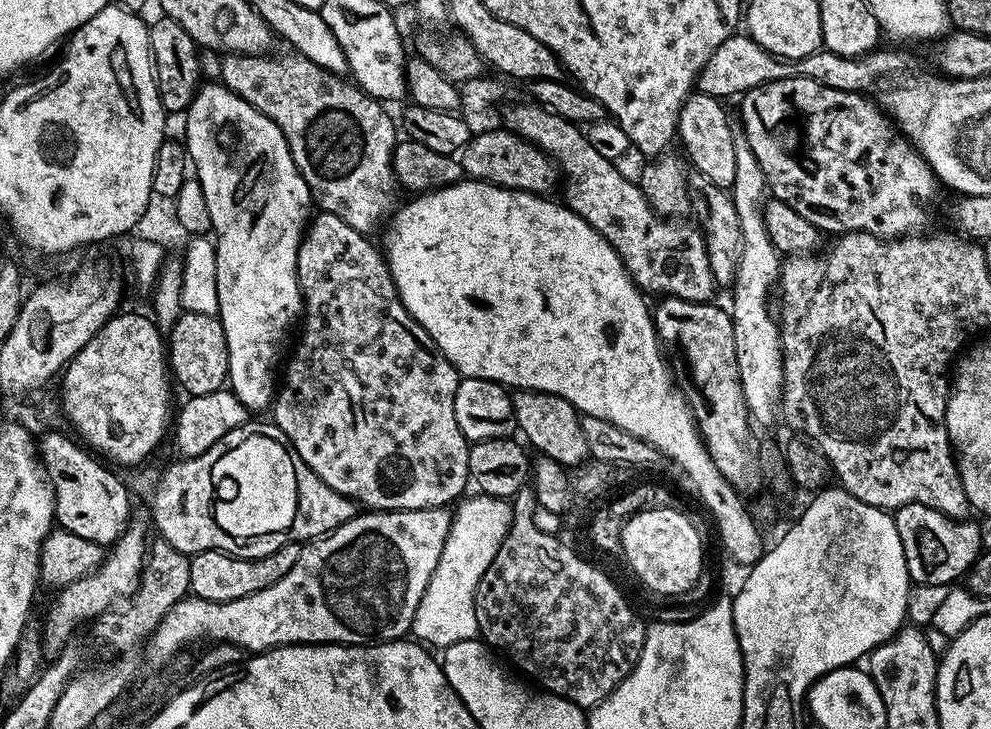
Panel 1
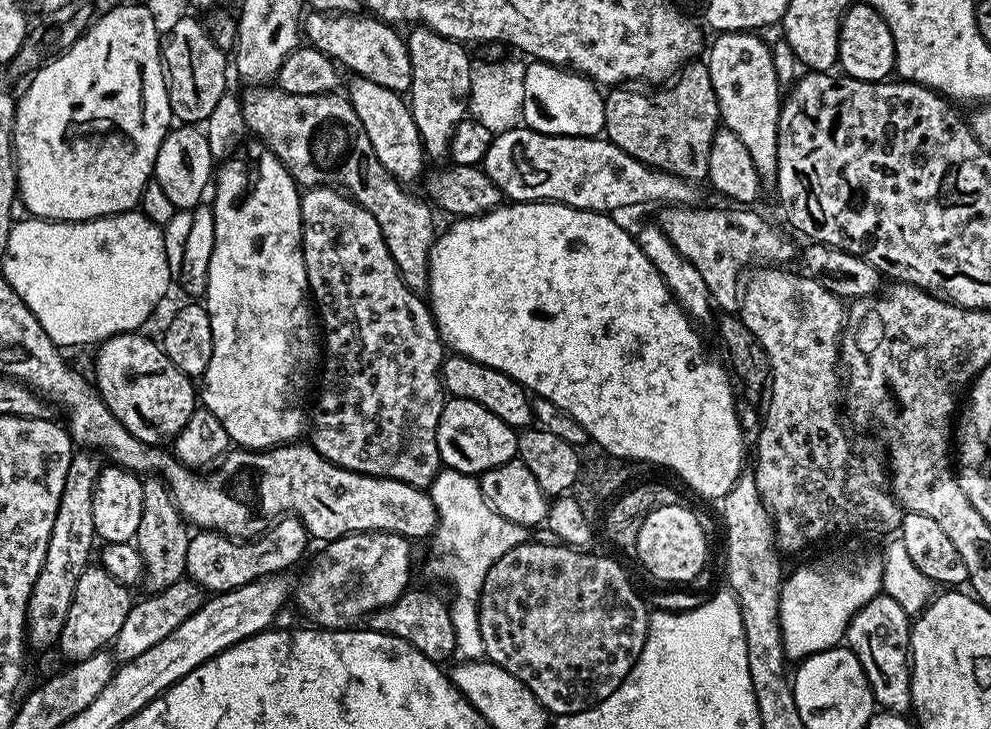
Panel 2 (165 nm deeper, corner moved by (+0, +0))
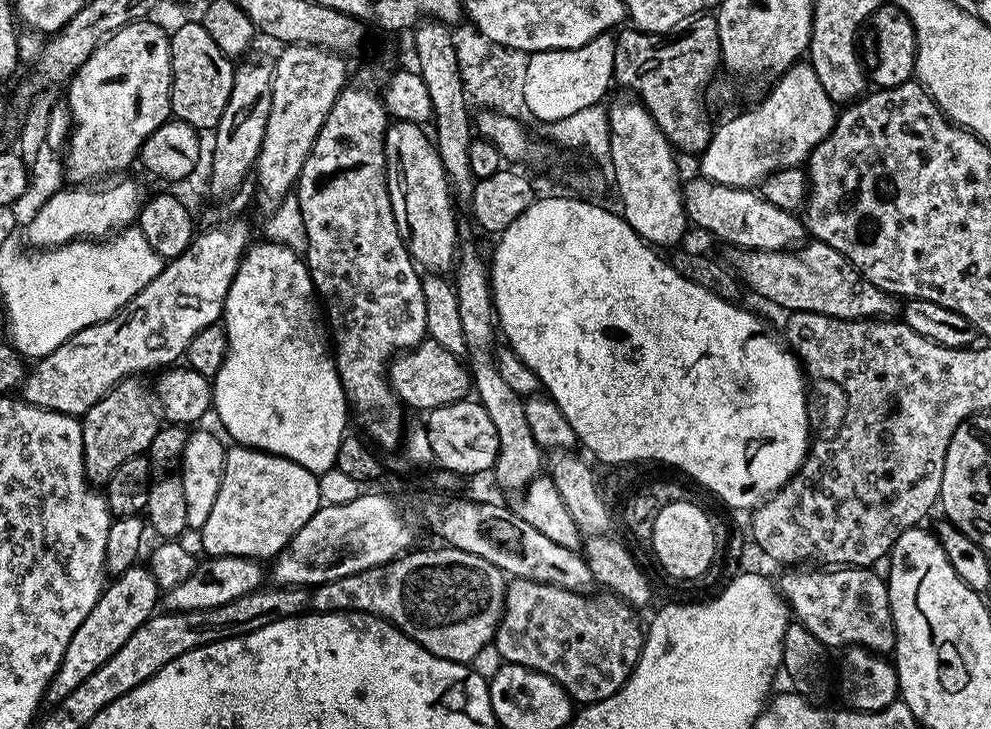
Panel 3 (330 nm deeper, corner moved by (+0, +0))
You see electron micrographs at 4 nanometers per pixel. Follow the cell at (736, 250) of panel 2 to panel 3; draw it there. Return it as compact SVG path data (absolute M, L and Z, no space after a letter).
M812 240L795 250L736 250L731 254L730 264L736 275L750 290L762 294L762 298L770 298L777 309L788 308L789 313L826 314L843 320L871 320L897 315L897 297L874 286L874 282L867 280L845 256L838 254L834 246L826 246L821 240Z

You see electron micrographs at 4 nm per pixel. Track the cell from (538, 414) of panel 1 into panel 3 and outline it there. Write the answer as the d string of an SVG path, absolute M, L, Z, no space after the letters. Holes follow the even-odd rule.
M424 339L417 348L404 350L388 365L388 380L401 404L412 408L431 410L465 399L472 388L470 369L463 359L438 342ZM412 407L412 408L411 408Z

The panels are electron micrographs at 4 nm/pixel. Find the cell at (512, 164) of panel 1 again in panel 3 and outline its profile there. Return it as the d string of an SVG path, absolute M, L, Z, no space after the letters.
M695 178L683 185L684 213L688 215L689 221L700 228L705 228L712 236L725 240L736 250L747 250L750 252L782 252L799 245L806 236L806 225L799 215L782 210L774 206L759 191L750 188L731 188L725 184L715 184L712 180Z

